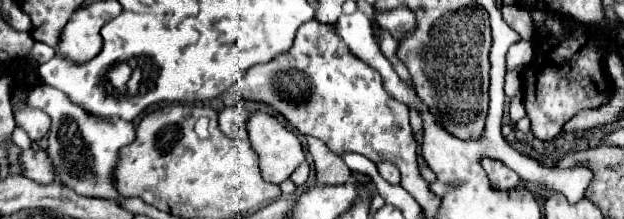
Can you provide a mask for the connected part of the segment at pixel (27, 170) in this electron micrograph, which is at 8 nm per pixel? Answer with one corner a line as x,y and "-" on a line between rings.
45,150
21,152
21,174
37,184
51,184
55,180
49,156

